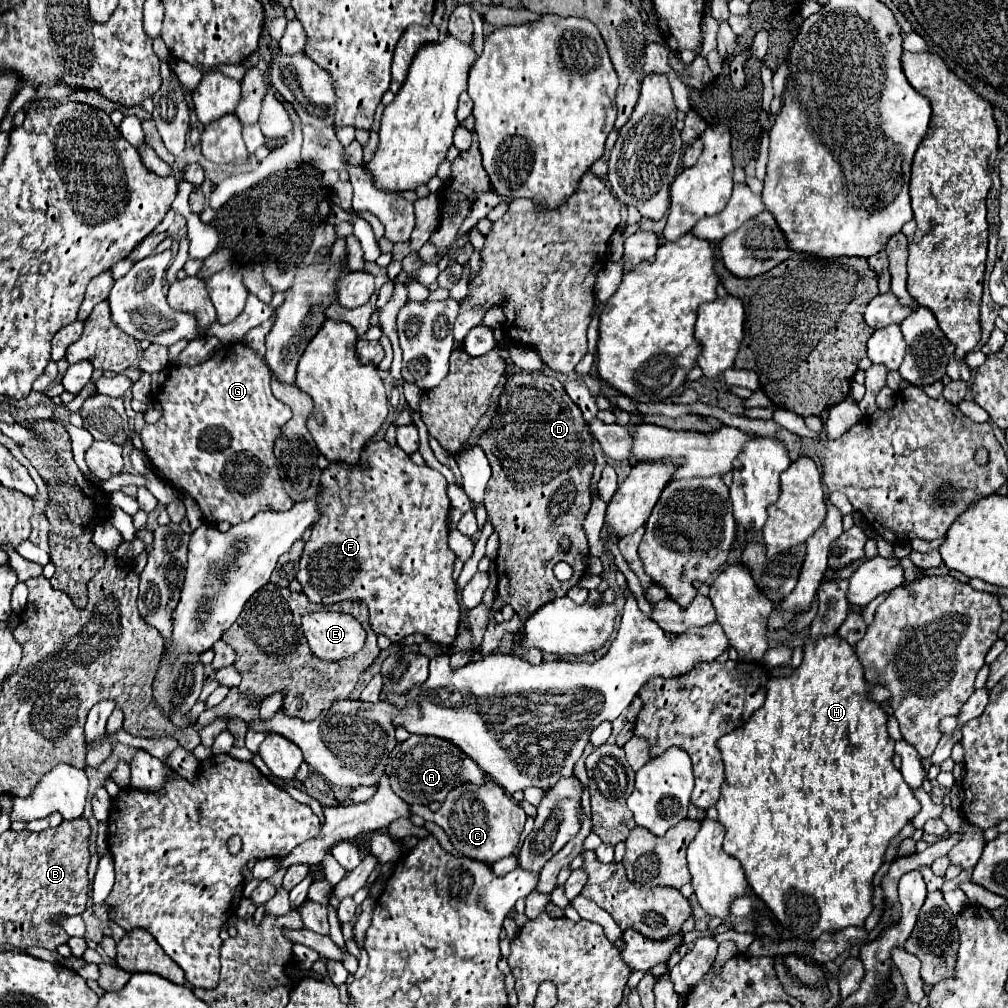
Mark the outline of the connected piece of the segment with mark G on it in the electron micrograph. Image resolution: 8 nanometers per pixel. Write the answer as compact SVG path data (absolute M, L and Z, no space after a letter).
M232 343L222 345L216 353L194 367L168 365L152 373L152 397L162 405L162 417L154 425L146 425L140 437L152 467L156 467L162 479L166 477L176 489L188 491L208 523L228 521L230 525L238 525L252 519L258 511L284 511L294 505L284 491L278 475L278 459L274 457L274 441L282 435L282 425L290 421L292 409L272 395L272 373L254 349Z

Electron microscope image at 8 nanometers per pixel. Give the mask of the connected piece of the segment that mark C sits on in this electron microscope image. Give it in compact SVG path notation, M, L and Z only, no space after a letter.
M488 779L484 787L476 787L470 783L460 785L448 793L440 811L432 813L428 807L422 807L418 815L426 821L434 821L436 825L440 825L446 831L452 845L466 857L488 865L494 865L496 861L510 857L518 849L520 833L524 831L526 821L526 813L520 809L520 805L492 779Z

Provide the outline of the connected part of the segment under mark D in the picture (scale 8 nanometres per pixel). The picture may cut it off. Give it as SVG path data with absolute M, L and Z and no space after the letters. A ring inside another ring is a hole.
M514 373L504 385L504 393L500 395L492 427L486 431L486 435L480 437L478 445L484 449L492 465L492 477L486 487L484 507L488 511L488 517L492 519L494 531L498 531L500 535L500 549L496 557L498 595L492 611L502 609L506 603L510 603L522 617L522 621L526 621L526 617L530 617L540 605L556 597L564 597L566 591L572 589L586 573L582 557L588 555L590 547L584 533L584 519L590 511L590 481L596 465L590 447L588 423L560 383L552 381L544 373L520 373L518 377ZM564 535L570 539L568 551L560 547L560 539ZM558 561L566 561L574 569L574 575L564 583L558 581L552 573L552 567Z

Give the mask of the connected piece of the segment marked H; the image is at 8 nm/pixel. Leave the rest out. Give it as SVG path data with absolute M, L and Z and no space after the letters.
M838 635L818 637L816 641L808 639L804 643L804 661L794 671L794 675L770 679L766 685L768 691L766 703L754 711L754 715L746 725L718 739L718 749L726 765L726 783L722 785L722 795L718 801L718 821L722 821L722 825L726 827L724 853L740 861L752 891L766 903L766 907L774 913L778 923L798 939L812 941L826 931L842 931L850 925L864 927L866 917L872 913L872 893L874 893L872 877L880 869L890 841L896 839L902 827L908 825L920 811L920 801L906 785L902 773L892 765L894 739L890 739L886 729L886 713L878 707L878 703L868 699L868 689L870 685L864 679L862 665L854 653L854 647L838 639Z

